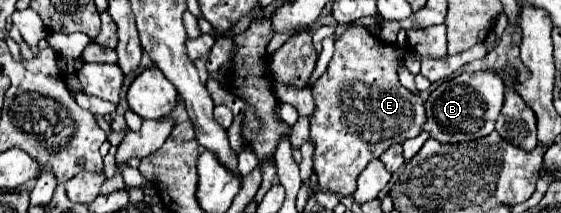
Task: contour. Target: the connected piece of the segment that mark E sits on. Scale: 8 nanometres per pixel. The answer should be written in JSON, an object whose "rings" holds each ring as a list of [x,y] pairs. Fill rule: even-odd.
{"rings":[[[349,26],[337,40],[335,40],[335,52],[333,52],[333,58],[331,58],[331,62],[329,62],[329,66],[327,66],[327,70],[325,70],[325,74],[313,84],[313,88],[311,88],[311,92],[313,92],[313,96],[315,96],[315,102],[317,102],[317,110],[315,110],[315,114],[313,114],[313,118],[311,118],[311,138],[313,138],[313,142],[315,142],[315,176],[317,176],[317,182],[319,182],[319,186],[323,188],[323,190],[331,190],[331,192],[335,192],[335,194],[341,194],[341,196],[353,196],[353,192],[355,192],[355,182],[357,182],[357,176],[359,176],[359,172],[367,166],[367,162],[371,162],[371,160],[375,160],[375,158],[379,158],[391,144],[399,144],[399,142],[405,142],[407,138],[415,138],[421,130],[423,130],[423,122],[425,122],[425,108],[423,108],[423,100],[419,98],[419,94],[415,94],[415,92],[409,92],[407,88],[403,88],[401,84],[399,84],[399,80],[397,80],[397,52],[395,52],[395,48],[393,46],[389,46],[389,44],[381,44],[379,42],[379,38],[373,38],[373,34],[371,32],[367,32],[363,26]],[[343,86],[353,86],[353,88],[357,88],[357,92],[353,90],[353,98],[351,100],[341,100],[341,94],[343,94]]]}

